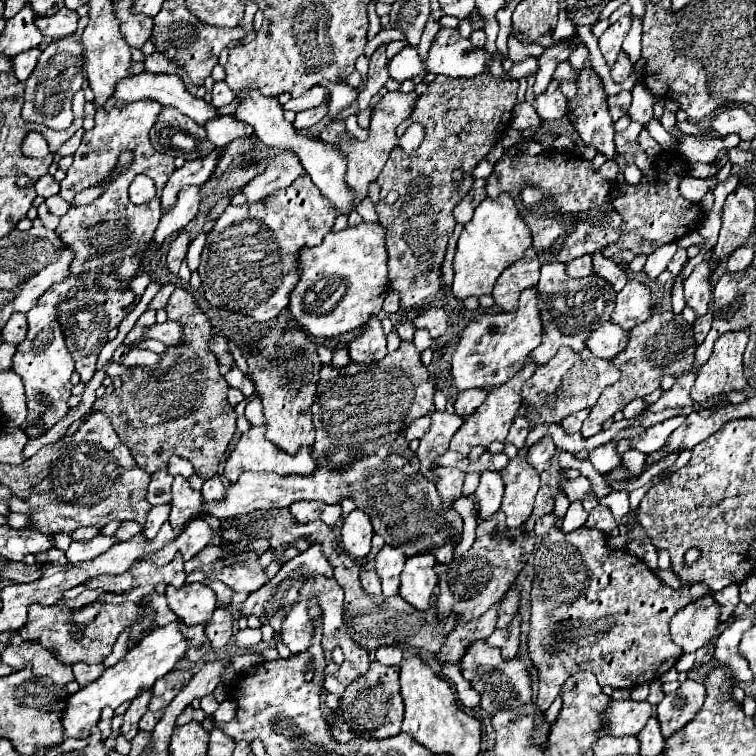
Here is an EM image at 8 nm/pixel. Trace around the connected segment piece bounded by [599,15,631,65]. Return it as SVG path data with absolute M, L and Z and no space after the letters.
M625 15L617 23L613 23L601 37L599 37L599 49L607 61L607 65L613 65L617 61L617 55L621 51L621 43L627 37L631 29L631 17Z

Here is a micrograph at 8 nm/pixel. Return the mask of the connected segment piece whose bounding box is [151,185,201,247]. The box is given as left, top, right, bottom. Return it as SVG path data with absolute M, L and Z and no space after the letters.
M189 185L189 187L181 189L173 211L169 211L167 215L161 217L161 223L151 239L153 245L159 247L171 233L181 231L189 221L193 221L197 217L199 209L201 209L201 187Z

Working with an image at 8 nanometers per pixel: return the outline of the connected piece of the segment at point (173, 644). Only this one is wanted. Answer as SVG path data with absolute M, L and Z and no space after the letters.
M173 621L165 627L155 627L151 633L143 635L141 641L135 647L131 647L119 663L107 667L99 679L87 683L83 689L69 695L61 717L65 737L87 739L91 727L99 721L101 709L104 707L117 709L121 703L131 701L141 689L151 689L159 677L165 677L169 671L173 671L189 649L189 641L183 637L179 625L181 621Z

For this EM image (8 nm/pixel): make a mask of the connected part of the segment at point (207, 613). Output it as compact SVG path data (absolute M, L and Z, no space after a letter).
M185 583L181 589L167 587L167 603L185 625L205 625L215 609L215 593L203 583Z

